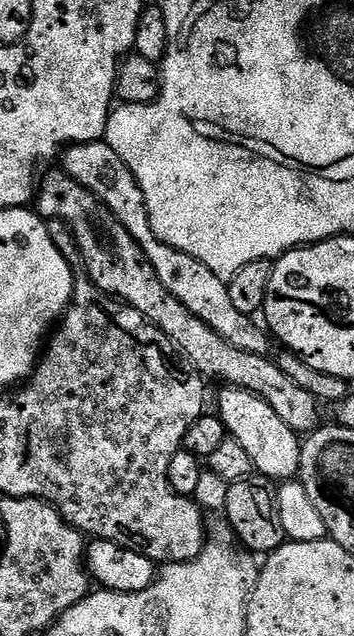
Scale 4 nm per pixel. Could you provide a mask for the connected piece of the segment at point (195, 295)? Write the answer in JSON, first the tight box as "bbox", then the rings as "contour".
{"bbox":[63,139,270,356],"contour":[[[104,139],[88,141],[86,145],[68,146],[63,153],[64,161],[63,172],[83,187],[87,187],[87,191],[95,194],[109,208],[111,215],[115,215],[115,219],[119,219],[119,223],[127,227],[131,239],[139,243],[143,255],[147,255],[151,267],[155,267],[159,283],[163,283],[163,287],[167,287],[167,291],[171,291],[171,295],[175,295],[175,299],[179,299],[179,303],[183,303],[183,307],[187,307],[191,315],[199,315],[199,319],[203,319],[203,323],[207,323],[207,327],[211,327],[215,335],[227,339],[231,347],[239,347],[239,351],[251,351],[255,355],[270,356],[270,334],[260,324],[257,326],[253,322],[256,320],[250,314],[235,311],[235,303],[231,303],[227,282],[219,279],[219,275],[215,275],[211,267],[203,267],[199,259],[191,259],[191,255],[158,239],[151,227],[147,203],[143,199],[143,191],[135,175],[129,170],[127,163],[123,163],[123,159],[119,159],[119,155],[111,151]]]}

